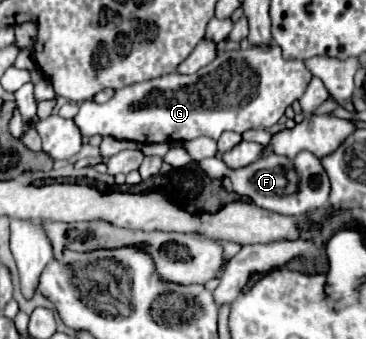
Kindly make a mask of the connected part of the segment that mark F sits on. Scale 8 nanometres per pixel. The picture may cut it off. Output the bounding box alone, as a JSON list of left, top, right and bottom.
[230,152,330,216]

